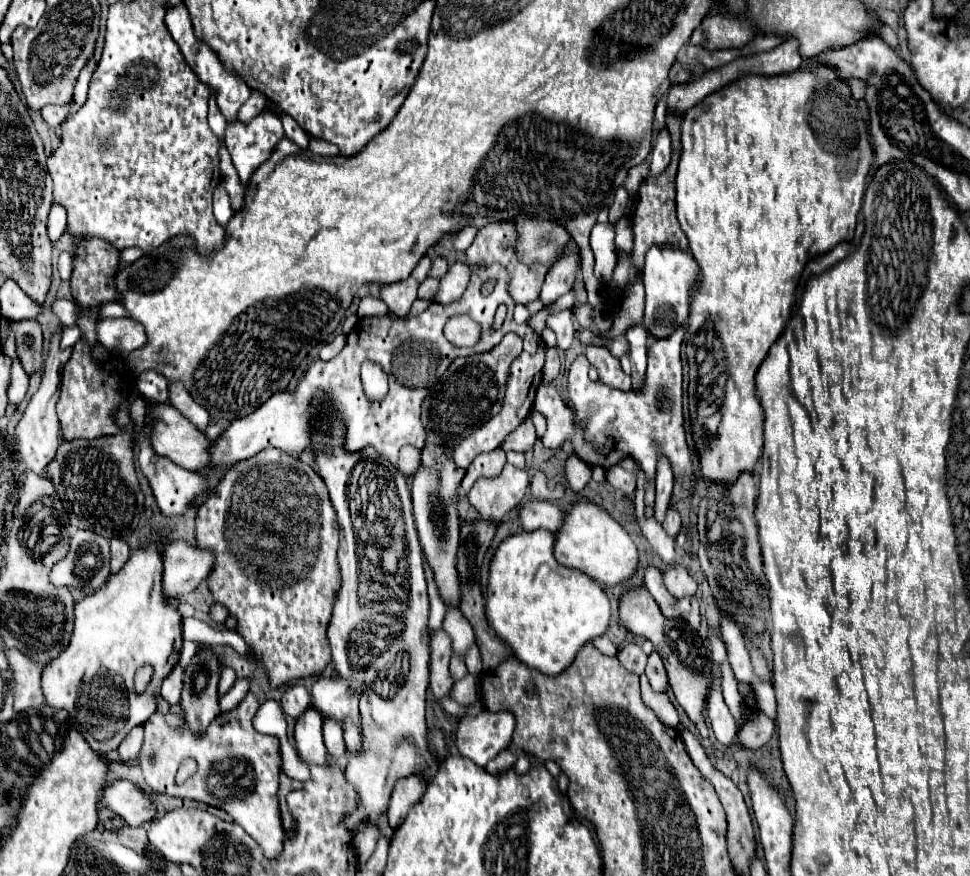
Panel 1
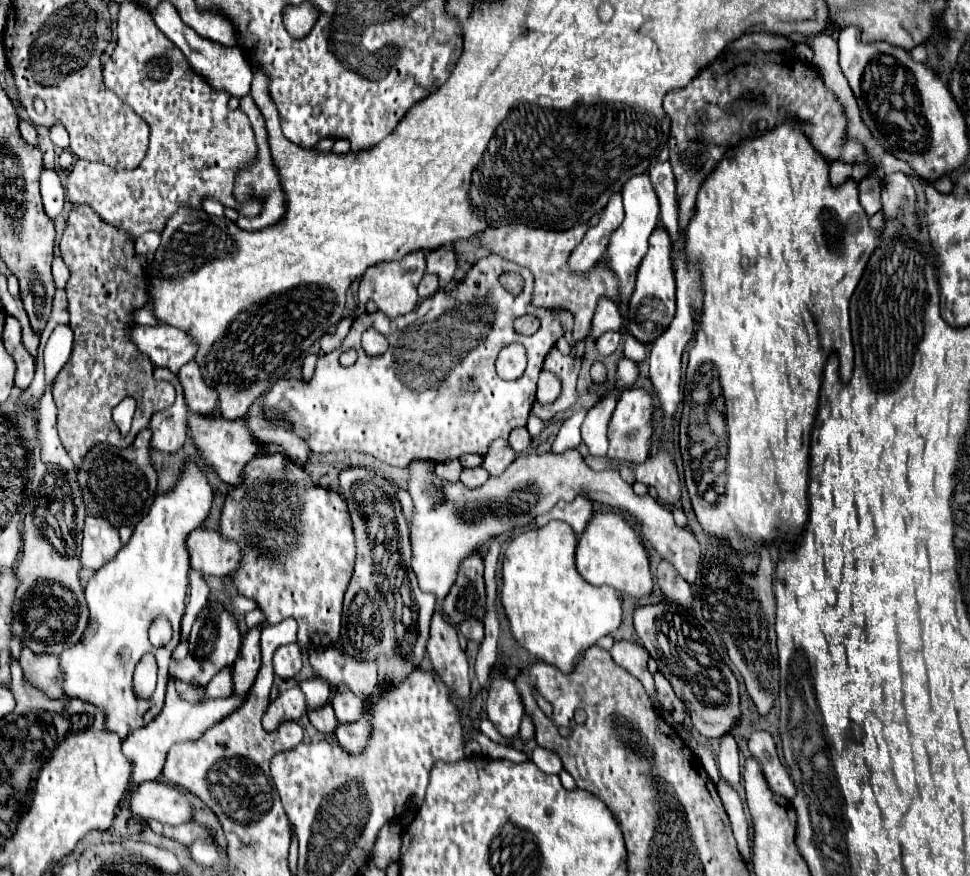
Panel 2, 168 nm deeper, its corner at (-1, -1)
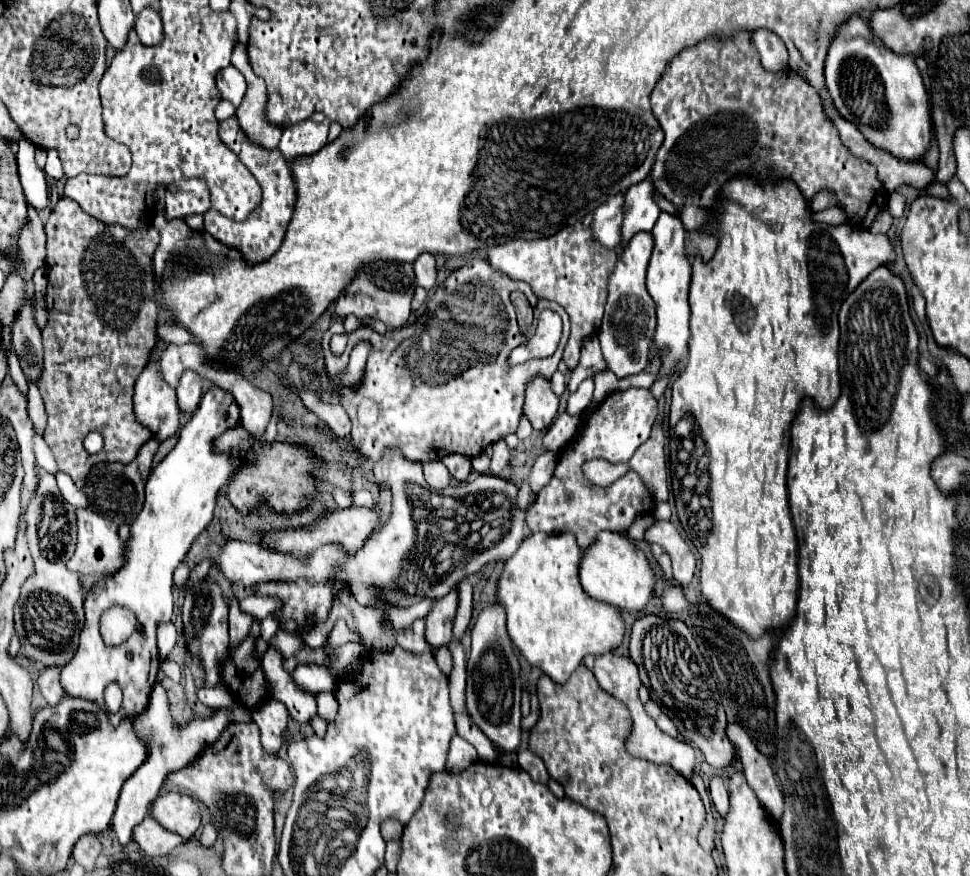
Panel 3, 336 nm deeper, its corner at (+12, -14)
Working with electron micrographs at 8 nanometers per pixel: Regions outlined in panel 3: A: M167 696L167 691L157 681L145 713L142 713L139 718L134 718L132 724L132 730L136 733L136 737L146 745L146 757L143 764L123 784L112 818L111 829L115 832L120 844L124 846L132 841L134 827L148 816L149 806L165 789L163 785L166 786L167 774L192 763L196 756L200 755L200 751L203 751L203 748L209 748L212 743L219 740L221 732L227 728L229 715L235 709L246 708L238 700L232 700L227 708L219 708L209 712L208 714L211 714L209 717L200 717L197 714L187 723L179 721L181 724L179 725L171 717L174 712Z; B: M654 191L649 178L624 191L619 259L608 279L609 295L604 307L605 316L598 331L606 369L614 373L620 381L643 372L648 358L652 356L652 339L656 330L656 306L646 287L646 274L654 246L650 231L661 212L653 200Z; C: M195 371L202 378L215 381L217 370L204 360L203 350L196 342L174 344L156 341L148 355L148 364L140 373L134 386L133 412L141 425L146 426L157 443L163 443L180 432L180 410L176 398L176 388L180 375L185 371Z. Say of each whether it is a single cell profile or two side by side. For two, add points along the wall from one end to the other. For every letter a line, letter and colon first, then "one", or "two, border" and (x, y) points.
A: one
B: two, border (649, 232), (643, 230), (637, 232), (625, 246), (619, 249)
C: two, border (148, 362), (152, 361), (156, 365), (159, 375), (173, 388)

